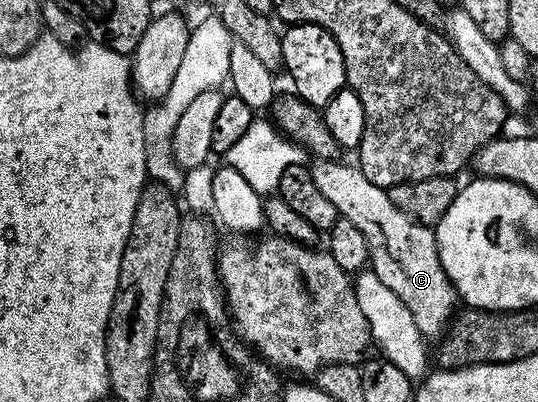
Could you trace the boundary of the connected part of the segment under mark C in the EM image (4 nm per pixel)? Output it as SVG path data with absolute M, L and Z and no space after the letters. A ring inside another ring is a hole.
M318 160L313 164L316 188L336 204L341 217L352 220L352 224L364 232L372 251L374 274L380 276L381 282L392 288L400 300L404 300L404 308L412 312L412 320L416 320L416 328L420 328L423 339L441 339L460 299L444 272L444 264L440 264L434 230L404 216L404 212L392 204L389 193L364 177L357 165L341 166L343 163L338 160Z

